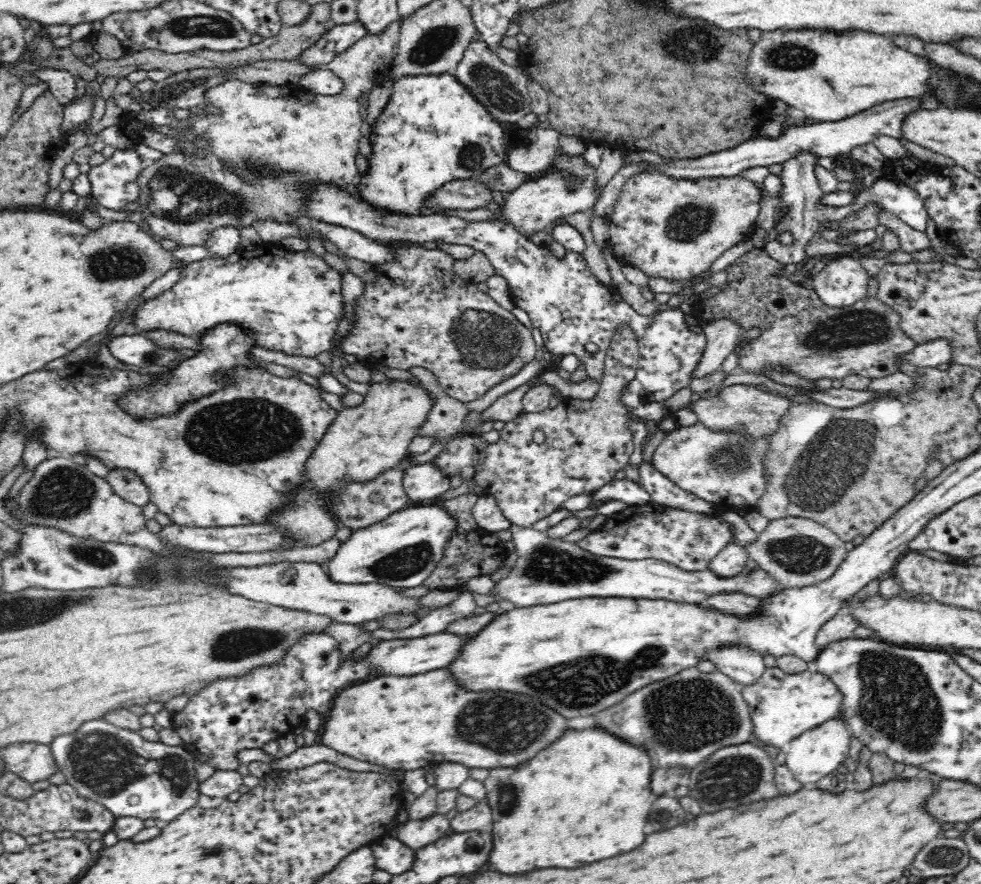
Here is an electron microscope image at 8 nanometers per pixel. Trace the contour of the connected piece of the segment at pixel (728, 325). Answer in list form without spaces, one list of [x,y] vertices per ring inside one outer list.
[[[732,319],[715,320],[702,328],[706,337],[706,346],[702,358],[696,362],[696,368],[690,374],[690,380],[721,370],[722,362],[734,351],[740,336],[740,325],[734,323]]]

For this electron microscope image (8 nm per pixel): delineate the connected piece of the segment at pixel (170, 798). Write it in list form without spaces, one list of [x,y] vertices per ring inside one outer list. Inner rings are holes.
[[[106,720],[84,722],[76,732],[52,740],[50,750],[58,772],[65,776],[66,783],[80,796],[99,802],[117,817],[136,817],[142,820],[155,818],[163,825],[176,820],[183,812],[194,807],[200,796],[194,755],[182,744],[170,746],[161,741],[148,741],[137,731],[108,724]]]

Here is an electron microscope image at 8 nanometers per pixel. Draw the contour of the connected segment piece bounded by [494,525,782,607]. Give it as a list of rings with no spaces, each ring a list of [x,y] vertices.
[[[514,526],[509,530],[512,533],[512,542],[516,545],[518,560],[509,570],[510,574],[502,578],[496,588],[495,596],[512,602],[516,607],[529,607],[547,605],[555,602],[562,602],[577,598],[590,597],[620,597],[633,599],[664,599],[672,602],[700,604],[702,601],[718,594],[746,594],[760,600],[780,594],[782,588],[779,587],[776,579],[761,568],[744,570],[731,578],[722,578],[710,569],[705,571],[688,572],[676,567],[668,562],[657,560],[656,558],[646,558],[646,560],[621,560],[620,558],[598,557],[581,550],[576,543],[563,542],[550,538],[544,532],[538,532],[534,528],[523,528]]]

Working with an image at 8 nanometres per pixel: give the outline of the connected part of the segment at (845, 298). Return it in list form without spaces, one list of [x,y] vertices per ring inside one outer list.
[[[855,255],[837,257],[815,275],[808,275],[806,285],[815,290],[826,306],[856,304],[866,296],[868,276]]]

